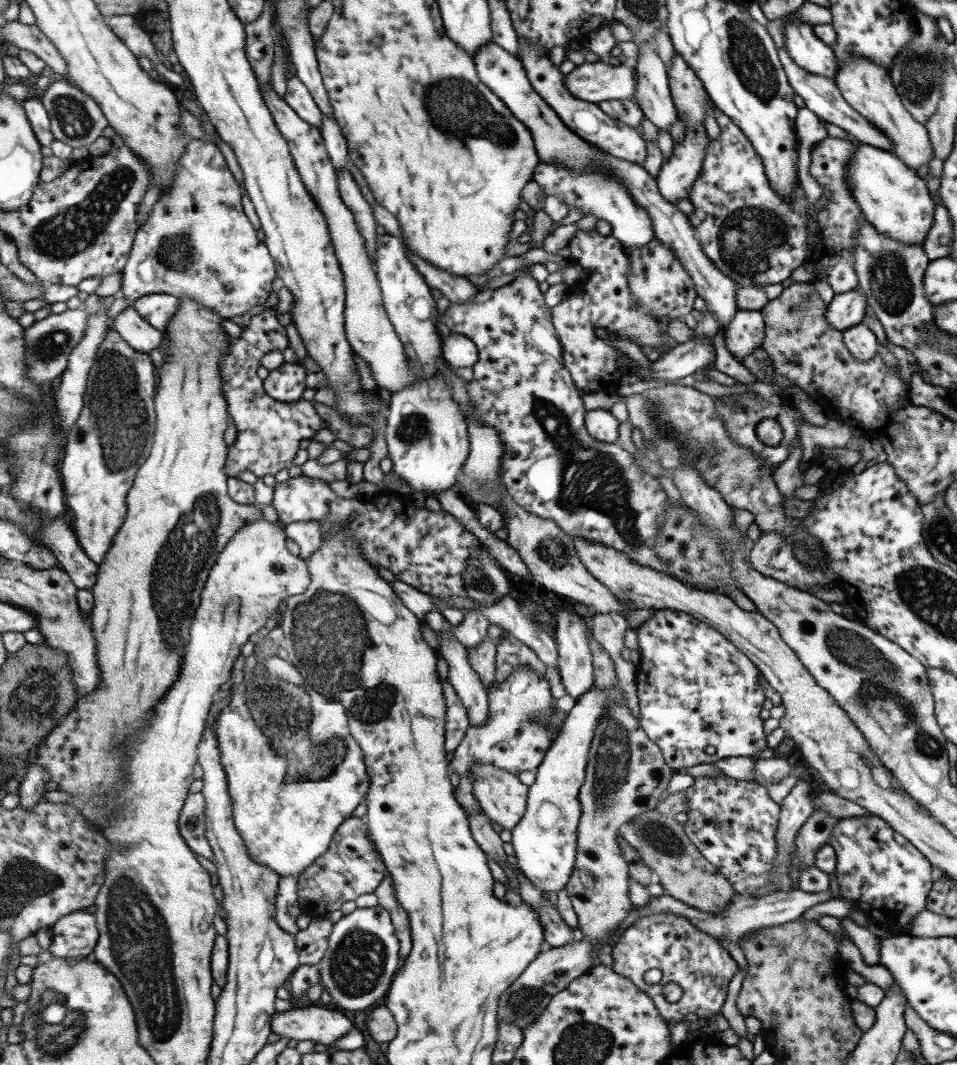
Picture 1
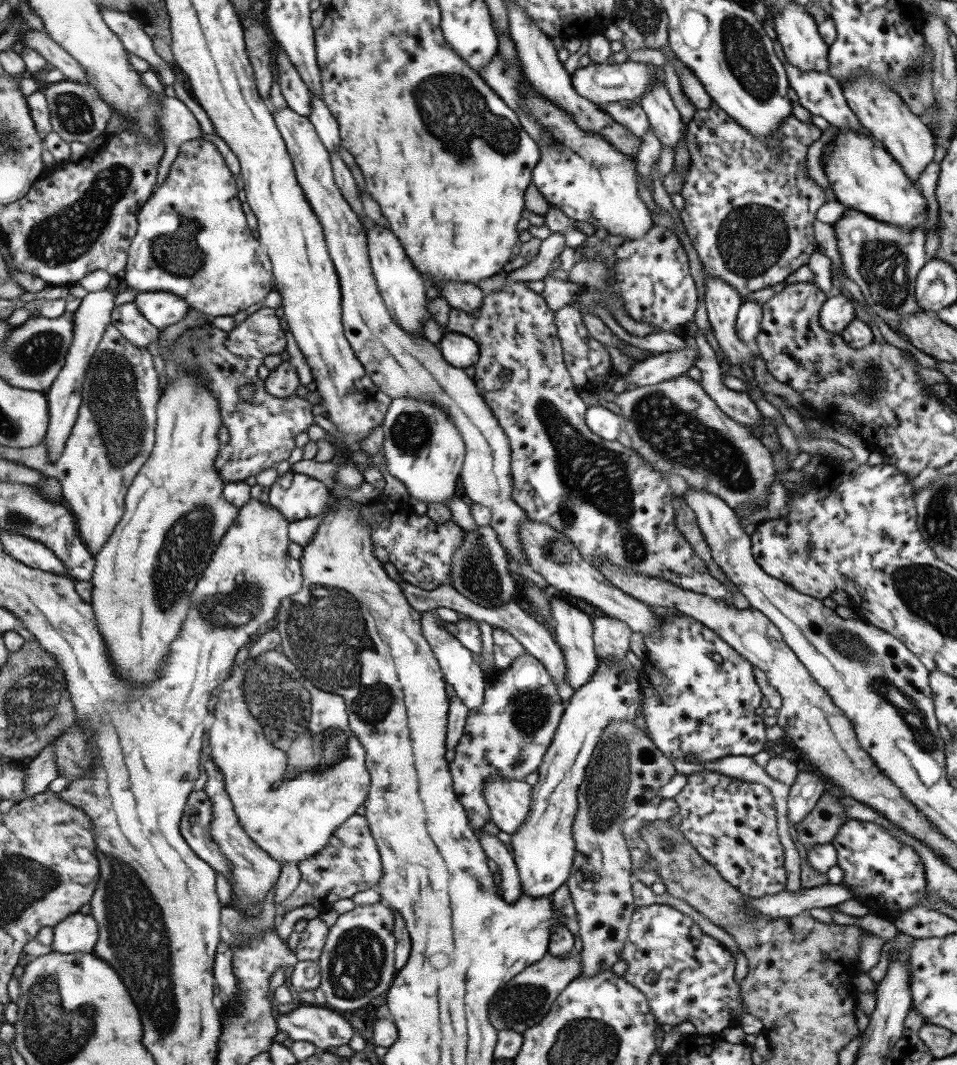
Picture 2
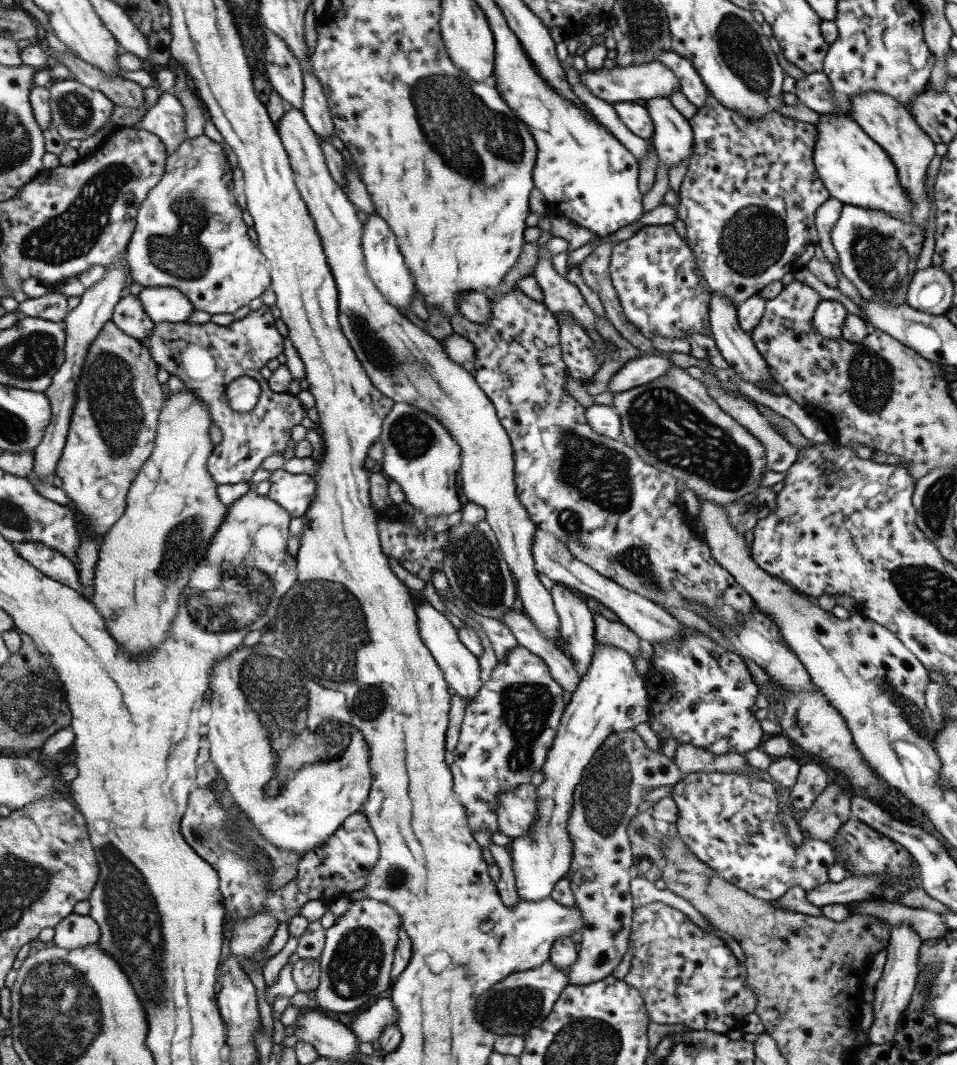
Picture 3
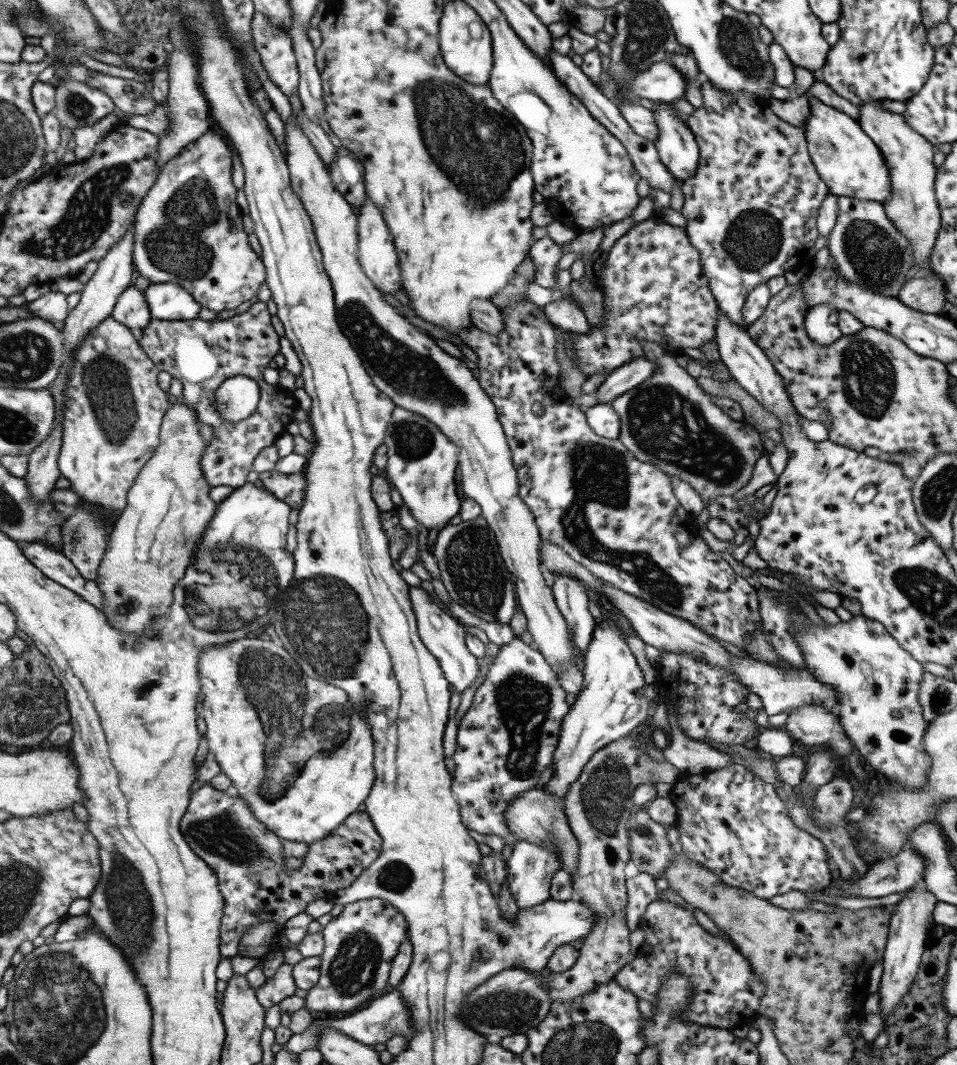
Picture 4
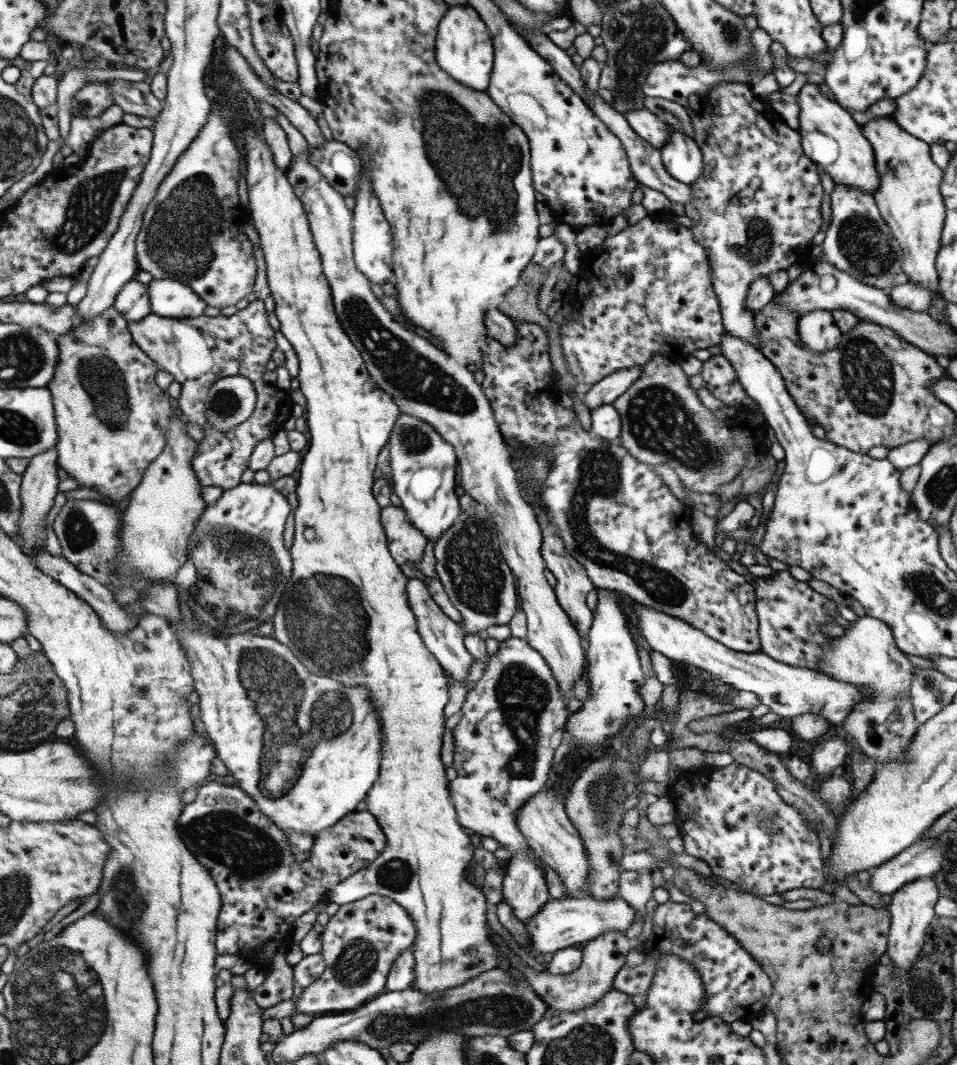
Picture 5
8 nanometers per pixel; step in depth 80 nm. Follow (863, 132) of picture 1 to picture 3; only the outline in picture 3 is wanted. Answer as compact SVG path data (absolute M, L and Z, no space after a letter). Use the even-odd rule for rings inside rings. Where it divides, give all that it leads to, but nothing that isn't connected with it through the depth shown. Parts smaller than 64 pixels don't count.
M813 72L811 74L806 74L803 79L794 83L796 88L795 96L798 98L807 108L813 110L819 115L845 115L849 116L847 113L841 112L831 101L831 92L835 95L836 93L832 90L830 82L827 77L822 73Z

